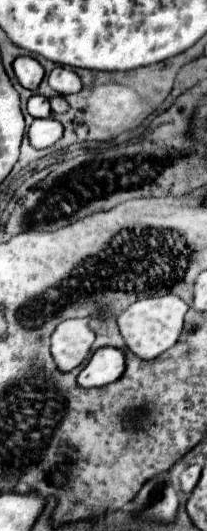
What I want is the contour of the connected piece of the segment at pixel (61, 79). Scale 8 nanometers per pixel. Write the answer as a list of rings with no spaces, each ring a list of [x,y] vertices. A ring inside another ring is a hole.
[[[56,67],[50,77],[48,77],[48,83],[50,87],[58,93],[58,95],[72,95],[72,93],[78,93],[82,89],[82,83],[80,83],[80,77],[68,69],[68,67]]]

